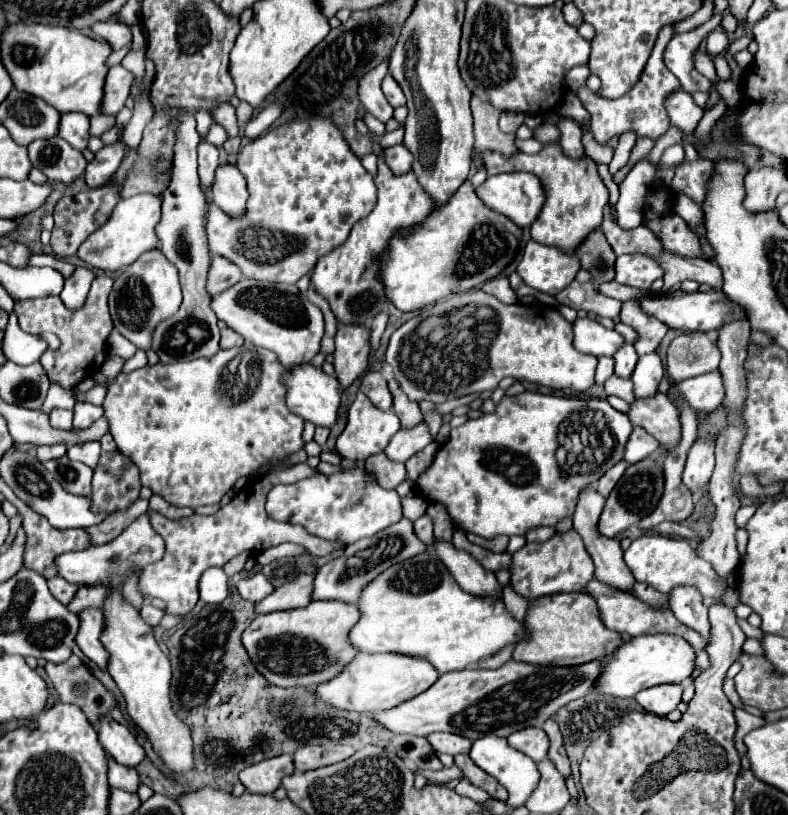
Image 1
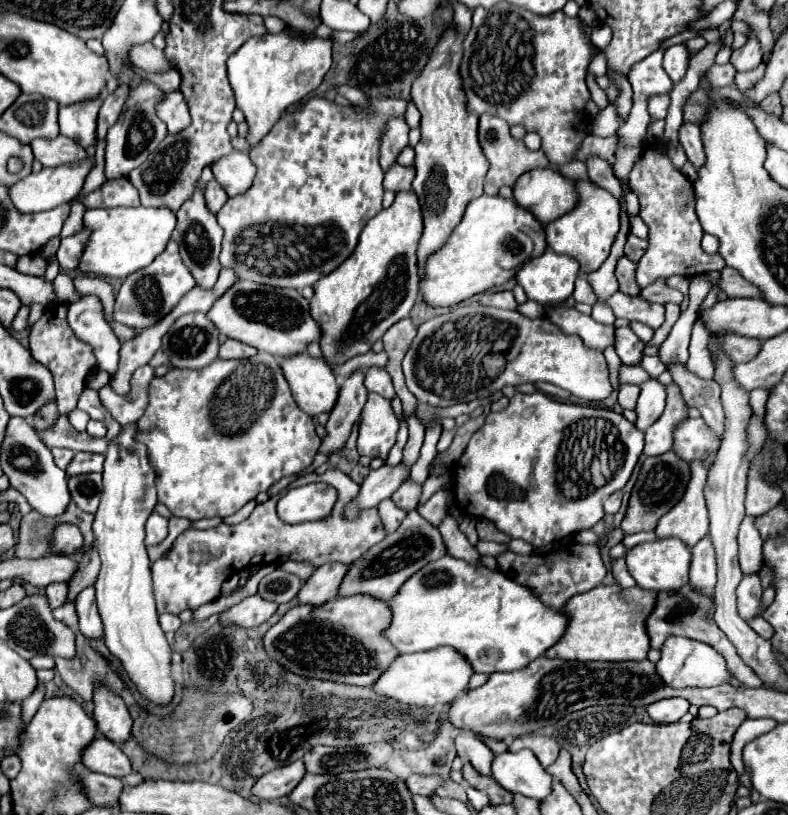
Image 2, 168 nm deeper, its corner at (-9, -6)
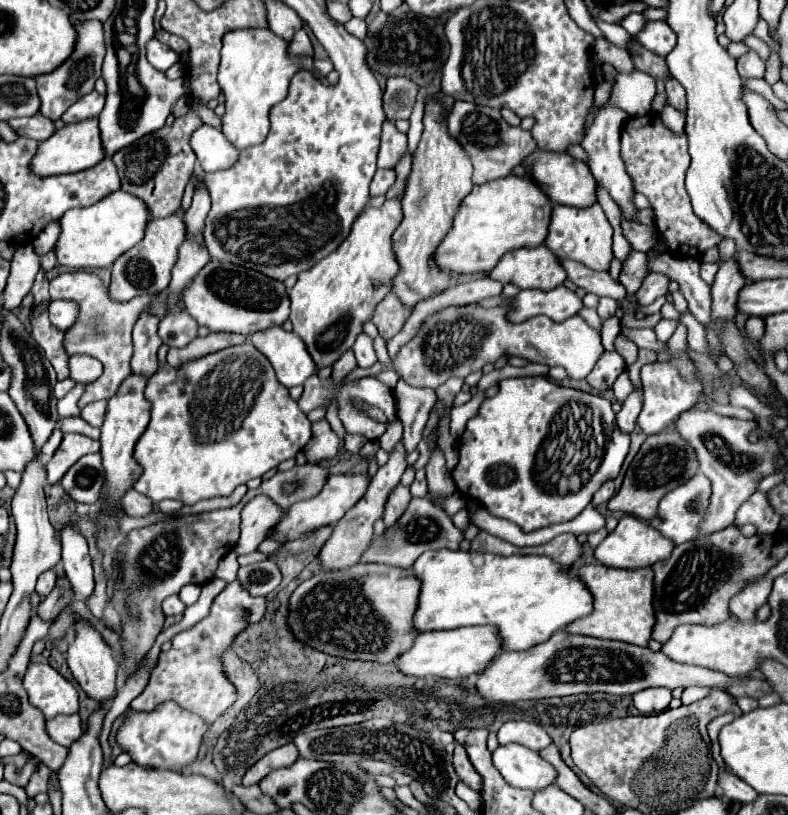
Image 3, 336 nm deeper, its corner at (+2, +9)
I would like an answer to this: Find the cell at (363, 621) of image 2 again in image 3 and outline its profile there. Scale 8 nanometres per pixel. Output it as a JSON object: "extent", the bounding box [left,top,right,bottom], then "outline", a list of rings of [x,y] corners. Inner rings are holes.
{"extent":[289,564,421,662],"outline":[[[355,564],[347,570],[329,570],[305,580],[289,598],[289,626],[293,634],[331,656],[341,656],[349,660],[375,660],[393,662],[401,652],[413,646],[419,632],[413,628],[413,612],[417,610],[417,596],[421,592],[421,582],[413,572],[403,568],[393,568],[387,564]]]}

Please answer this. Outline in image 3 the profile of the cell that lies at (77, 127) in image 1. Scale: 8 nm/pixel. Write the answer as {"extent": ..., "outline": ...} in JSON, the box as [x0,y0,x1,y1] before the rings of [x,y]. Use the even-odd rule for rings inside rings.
{"extent":[37,20,105,120],"outline":[[[83,20],[73,24],[75,32],[77,32],[77,42],[75,48],[69,56],[69,60],[65,60],[65,64],[61,64],[61,68],[55,68],[49,74],[37,76],[37,94],[41,100],[41,108],[39,112],[43,116],[49,116],[49,120],[57,120],[61,118],[61,114],[81,98],[79,90],[93,90],[97,78],[101,76],[101,62],[105,56],[105,36],[103,36],[103,22],[99,20]]]}

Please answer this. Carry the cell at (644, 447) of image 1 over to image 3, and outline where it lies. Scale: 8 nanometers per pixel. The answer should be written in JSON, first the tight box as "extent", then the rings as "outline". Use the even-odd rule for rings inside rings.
{"extent":[637,362,705,434],"outline":[[[653,362],[641,368],[641,382],[643,382],[643,410],[637,418],[637,424],[645,434],[657,434],[663,428],[667,428],[681,412],[689,410],[701,396],[705,382],[701,376],[697,380],[689,382],[679,372],[677,366],[671,362]]]}

